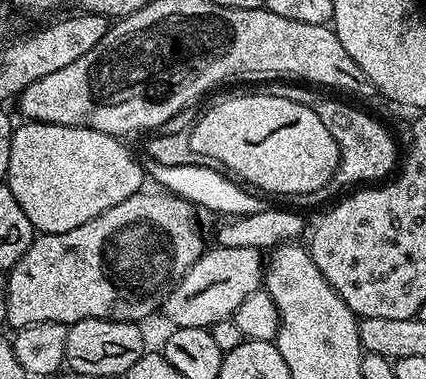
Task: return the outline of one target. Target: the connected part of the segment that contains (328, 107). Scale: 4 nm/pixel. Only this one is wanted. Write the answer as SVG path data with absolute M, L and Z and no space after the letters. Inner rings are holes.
M345 99L322 100L319 104L313 105L314 112L328 126L328 134L336 138L338 143L339 162L338 168L334 171L333 178L320 190L312 191L308 195L290 195L286 198L289 207L298 210L307 210L314 206L329 203L328 201L336 192L342 188L349 189L351 186L366 186L371 182L382 182L395 171L400 160L400 152L394 149L394 140L390 132L378 120L373 120L366 112L345 104ZM391 171L391 172L390 172ZM390 172L390 173L389 173ZM349 184L354 184L350 185Z

